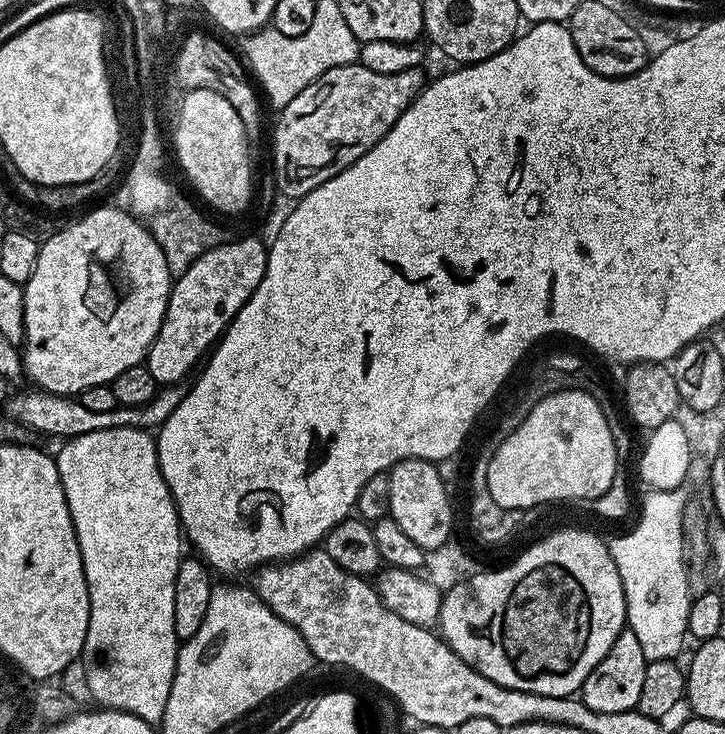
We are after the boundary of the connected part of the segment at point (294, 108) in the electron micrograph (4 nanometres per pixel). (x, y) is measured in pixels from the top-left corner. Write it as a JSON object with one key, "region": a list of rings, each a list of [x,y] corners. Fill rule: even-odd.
{"region":[[[362,63],[343,64],[337,68],[326,70],[294,102],[279,109],[276,120],[276,133],[270,136],[270,152],[272,148],[272,164],[276,167],[276,184],[278,192],[282,195],[299,198],[308,196],[310,190],[322,186],[334,174],[346,170],[366,150],[375,146],[385,134],[398,122],[398,118],[412,105],[415,96],[424,89],[426,75],[423,67],[402,70],[401,73],[378,74],[377,71],[368,70]]]}

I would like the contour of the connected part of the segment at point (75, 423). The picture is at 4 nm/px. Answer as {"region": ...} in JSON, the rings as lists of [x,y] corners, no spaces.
{"region":[[[164,386],[157,391],[156,396],[148,404],[141,408],[125,408],[118,406],[114,410],[105,410],[100,413],[98,410],[90,410],[82,406],[80,399],[74,396],[59,396],[53,392],[32,392],[13,391],[8,397],[6,415],[11,420],[17,420],[22,426],[28,428],[29,433],[41,432],[44,436],[62,436],[71,438],[82,434],[90,434],[91,431],[108,430],[112,427],[134,427],[145,430],[159,429],[160,425],[178,410],[178,402],[182,402],[185,389],[180,386]]]}

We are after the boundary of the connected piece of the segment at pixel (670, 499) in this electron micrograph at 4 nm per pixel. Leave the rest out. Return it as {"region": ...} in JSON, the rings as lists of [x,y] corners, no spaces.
{"region":[[[652,490],[647,494],[649,496],[644,500],[640,521],[625,536],[610,540],[610,547],[614,566],[618,566],[618,574],[622,578],[627,631],[638,634],[642,654],[648,661],[675,661],[688,636],[688,615],[694,595],[694,589],[688,585],[689,565],[686,563],[686,503],[684,492],[680,490]]]}

